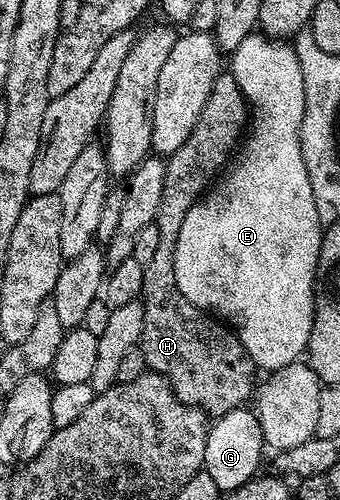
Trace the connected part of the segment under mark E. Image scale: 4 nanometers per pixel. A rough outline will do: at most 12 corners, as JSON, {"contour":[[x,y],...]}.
{"contour":[[244,37],[248,130],[188,209],[180,293],[255,368],[310,345],[324,225],[297,50]]}

